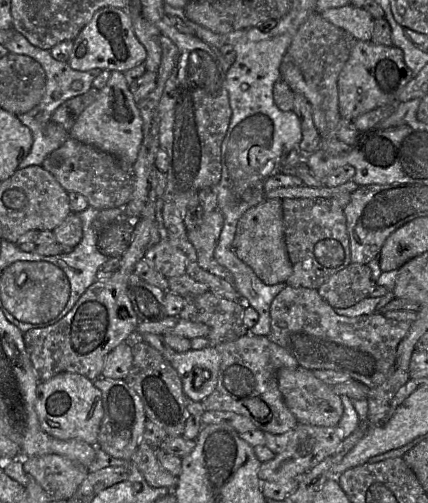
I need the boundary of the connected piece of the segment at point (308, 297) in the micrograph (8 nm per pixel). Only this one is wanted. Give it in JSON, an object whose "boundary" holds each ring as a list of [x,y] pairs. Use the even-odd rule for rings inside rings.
{"boundary":[[[285,288],[270,307],[271,331],[267,336],[308,370],[326,369],[347,374],[369,388],[381,385],[396,359],[397,348],[411,323],[389,319],[384,313],[345,317],[338,315],[315,289]]]}

